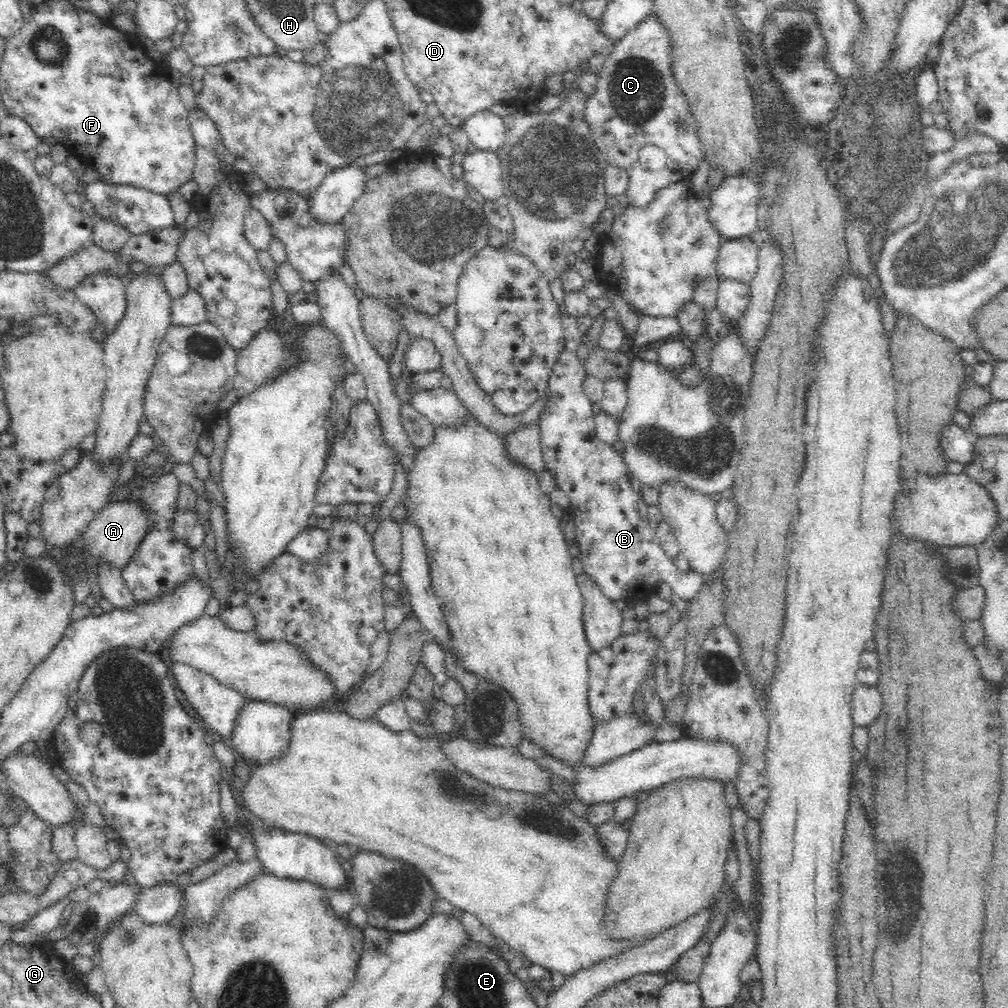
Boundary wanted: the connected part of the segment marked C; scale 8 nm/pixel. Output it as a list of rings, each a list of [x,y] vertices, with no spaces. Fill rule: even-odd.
[[[646,17],[622,39],[613,46],[613,50],[605,56],[604,65],[597,74],[596,86],[584,102],[583,117],[590,129],[594,143],[609,165],[622,168],[627,174],[627,190],[630,206],[645,209],[661,192],[676,181],[688,180],[703,159],[702,147],[696,135],[694,117],[690,114],[690,107],[686,104],[686,97],[676,86],[670,70],[671,39],[666,36],[666,29],[658,24],[656,17]],[[654,144],[662,148],[666,156],[663,168],[652,172],[638,164],[638,152],[646,146]]]

